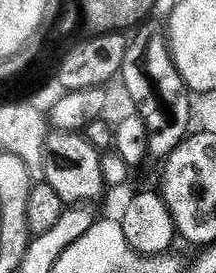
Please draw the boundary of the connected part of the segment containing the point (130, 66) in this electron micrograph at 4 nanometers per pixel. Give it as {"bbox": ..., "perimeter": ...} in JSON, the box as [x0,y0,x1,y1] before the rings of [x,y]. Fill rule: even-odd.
{"bbox":[120,29,191,161],"perimeter":[[[156,29],[149,33],[147,39],[147,45],[145,51],[142,48],[136,47],[136,45],[130,45],[125,53],[125,59],[123,61],[123,67],[121,69],[120,81],[123,81],[124,87],[131,99],[131,101],[138,106],[137,112],[142,116],[142,121],[147,125],[149,130],[148,136],[148,149],[149,154],[155,159],[160,161],[167,160],[172,155],[174,149],[179,147],[189,134],[189,116],[191,115],[191,92],[184,83],[184,79],[177,72],[176,66],[173,65],[171,56],[171,46],[168,41],[168,34],[163,29]],[[144,57],[147,60],[149,72],[146,73],[146,67],[144,65]],[[149,85],[156,91],[158,91],[158,97],[156,94],[147,91]]]}

